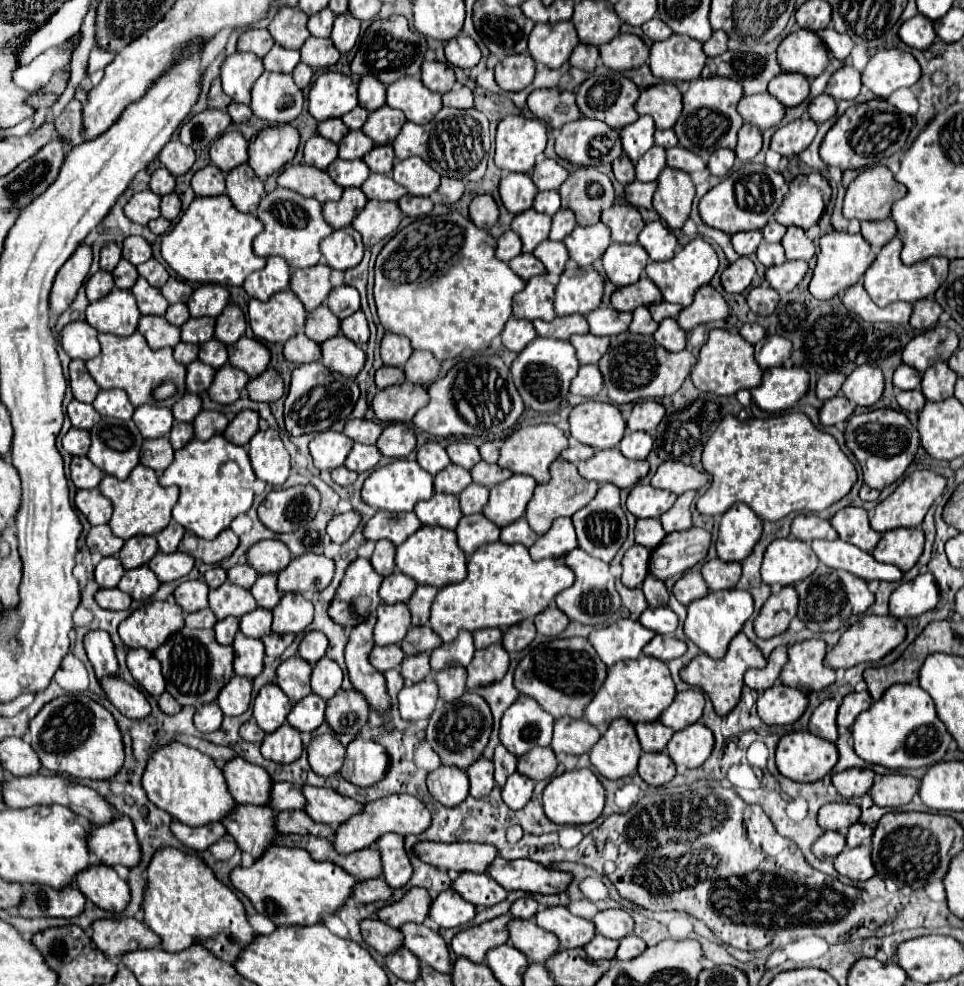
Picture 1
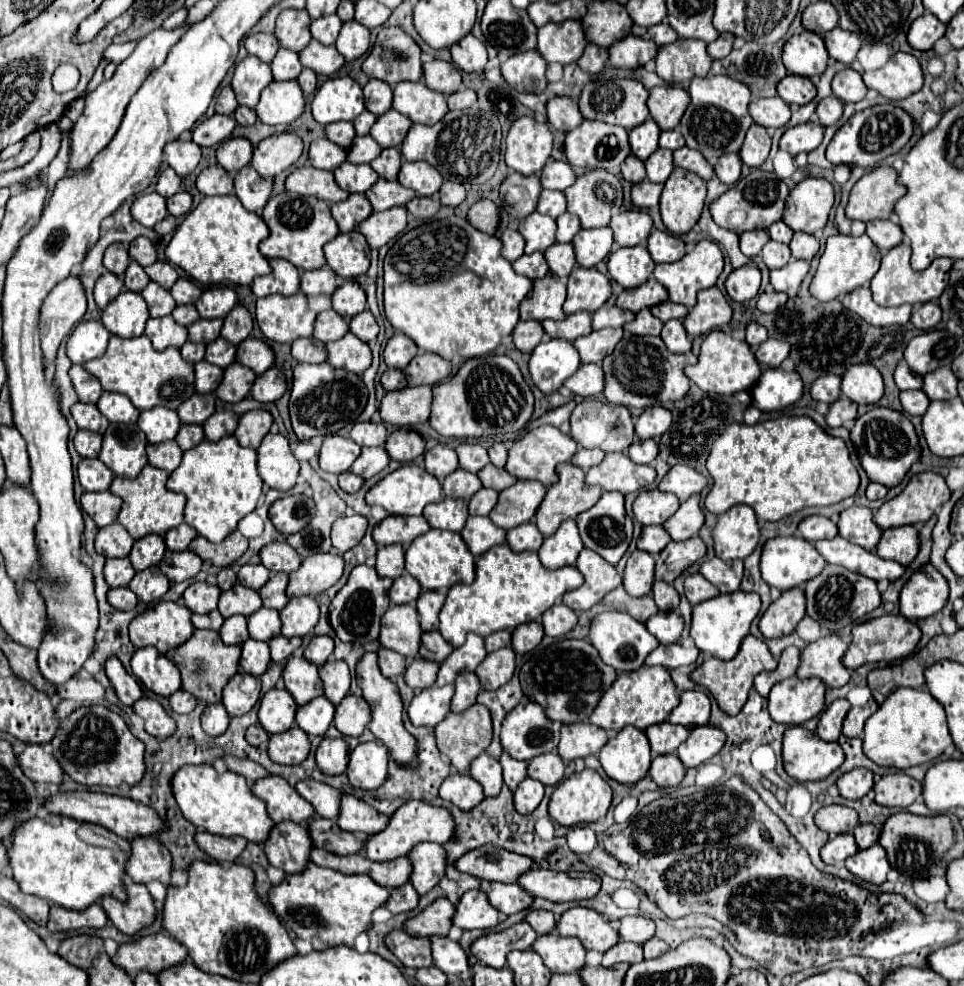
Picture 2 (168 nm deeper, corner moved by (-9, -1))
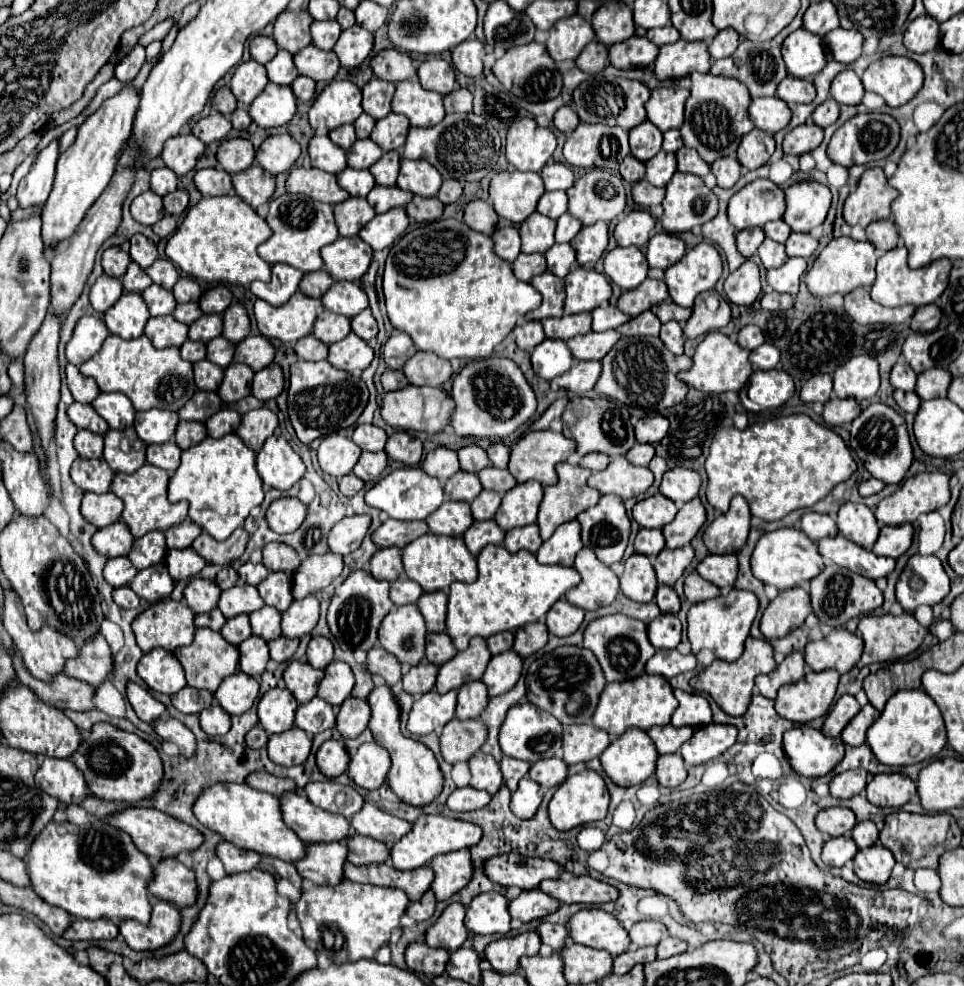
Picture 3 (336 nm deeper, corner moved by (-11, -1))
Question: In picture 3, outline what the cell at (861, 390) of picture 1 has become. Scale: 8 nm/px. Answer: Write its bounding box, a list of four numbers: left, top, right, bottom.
[834,355,880,401]

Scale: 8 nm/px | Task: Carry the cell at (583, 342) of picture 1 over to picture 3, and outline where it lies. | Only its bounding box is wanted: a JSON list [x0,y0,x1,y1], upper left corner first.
[568,331,620,361]

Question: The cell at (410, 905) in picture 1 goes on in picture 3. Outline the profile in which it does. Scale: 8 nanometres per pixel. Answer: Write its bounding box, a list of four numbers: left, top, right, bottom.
[426,903,468,951]

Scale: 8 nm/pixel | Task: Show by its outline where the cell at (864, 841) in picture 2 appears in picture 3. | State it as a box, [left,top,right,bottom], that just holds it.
[852,821,878,849]

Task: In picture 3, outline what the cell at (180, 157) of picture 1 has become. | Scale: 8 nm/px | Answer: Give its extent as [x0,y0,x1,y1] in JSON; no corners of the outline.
[162,131,204,175]

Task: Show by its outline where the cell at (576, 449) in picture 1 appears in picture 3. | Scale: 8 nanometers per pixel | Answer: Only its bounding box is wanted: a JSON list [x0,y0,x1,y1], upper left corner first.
[580,453,608,471]

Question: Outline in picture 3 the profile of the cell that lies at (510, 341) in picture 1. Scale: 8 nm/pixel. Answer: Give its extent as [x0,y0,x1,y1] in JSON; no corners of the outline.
[514,321,546,351]

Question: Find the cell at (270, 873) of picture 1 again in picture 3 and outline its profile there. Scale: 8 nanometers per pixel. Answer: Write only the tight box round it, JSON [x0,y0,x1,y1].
[294,881,408,963]

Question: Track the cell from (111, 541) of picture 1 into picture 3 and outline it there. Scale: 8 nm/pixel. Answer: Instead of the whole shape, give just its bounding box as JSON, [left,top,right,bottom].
[92,521,134,557]

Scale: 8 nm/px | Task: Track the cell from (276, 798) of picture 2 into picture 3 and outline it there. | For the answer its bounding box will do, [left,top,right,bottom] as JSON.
[278,791,350,843]

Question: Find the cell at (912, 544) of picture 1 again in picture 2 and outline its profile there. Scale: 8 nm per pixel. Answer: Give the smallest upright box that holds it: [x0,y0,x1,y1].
[876,525,918,565]

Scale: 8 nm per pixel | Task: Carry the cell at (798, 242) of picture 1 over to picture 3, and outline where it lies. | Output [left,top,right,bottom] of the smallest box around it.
[786,233,818,259]

